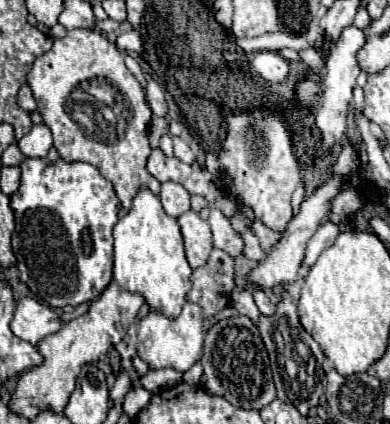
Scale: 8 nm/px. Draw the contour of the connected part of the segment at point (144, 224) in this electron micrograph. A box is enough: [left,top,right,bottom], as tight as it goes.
[114,187,192,319]

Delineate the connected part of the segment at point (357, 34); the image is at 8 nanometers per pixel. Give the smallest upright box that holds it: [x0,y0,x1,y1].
[316,25,366,151]

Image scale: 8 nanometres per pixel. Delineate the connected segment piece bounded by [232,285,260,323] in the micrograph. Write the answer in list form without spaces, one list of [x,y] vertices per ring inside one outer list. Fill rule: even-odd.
[[[236,285],[234,291],[232,291],[232,303],[234,303],[234,307],[236,307],[236,311],[238,311],[240,315],[248,315],[254,323],[258,323],[260,311],[258,311],[254,299],[252,299],[250,289],[246,289],[246,287],[242,287],[242,285]]]

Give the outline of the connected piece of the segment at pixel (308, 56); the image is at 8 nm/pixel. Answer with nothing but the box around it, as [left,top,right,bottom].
[298,47,325,70]

